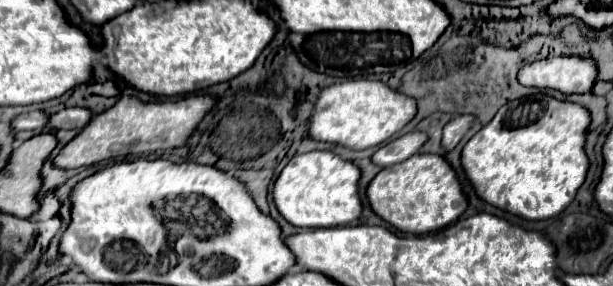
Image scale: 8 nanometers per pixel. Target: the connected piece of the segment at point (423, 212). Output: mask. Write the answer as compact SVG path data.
M418 153L412 159L382 169L368 185L368 201L384 221L404 233L440 231L458 221L468 209L468 197L454 167L446 157L434 153Z

